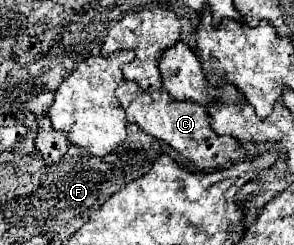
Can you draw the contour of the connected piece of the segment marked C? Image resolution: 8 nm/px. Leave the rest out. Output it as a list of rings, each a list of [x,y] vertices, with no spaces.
[[[123,80],[123,84],[115,90],[115,96],[117,96],[117,100],[121,102],[121,106],[123,106],[123,110],[127,112],[127,118],[131,120],[131,122],[135,122],[143,132],[147,132],[147,134],[151,134],[151,136],[155,136],[155,138],[159,138],[159,140],[163,140],[163,142],[167,142],[171,148],[175,148],[183,158],[187,158],[195,168],[199,168],[199,170],[207,170],[207,168],[221,168],[221,166],[225,166],[225,160],[233,160],[233,158],[239,158],[239,156],[235,156],[235,152],[237,150],[241,150],[241,148],[237,148],[237,146],[241,146],[237,140],[233,140],[231,136],[217,136],[211,128],[209,128],[209,116],[207,116],[207,110],[203,108],[203,106],[199,106],[199,104],[189,104],[189,102],[177,102],[177,100],[173,100],[173,98],[169,98],[169,94],[161,88],[161,90],[155,90],[155,92],[143,92],[135,82],[129,82],[129,80]]]

